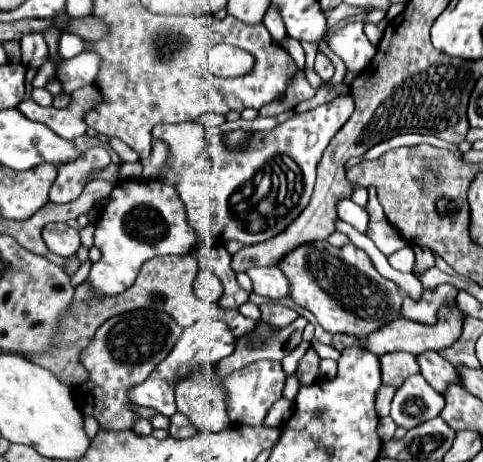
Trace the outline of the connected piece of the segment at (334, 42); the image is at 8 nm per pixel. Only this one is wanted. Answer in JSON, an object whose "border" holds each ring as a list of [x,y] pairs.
{"border":[[[355,21],[351,25],[345,25],[345,29],[339,29],[329,39],[329,47],[343,59],[343,63],[351,73],[363,71],[375,53],[375,47],[363,33],[361,21]]]}

